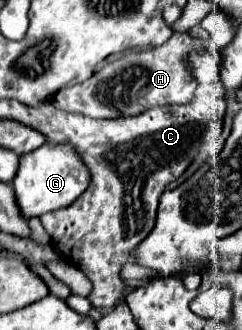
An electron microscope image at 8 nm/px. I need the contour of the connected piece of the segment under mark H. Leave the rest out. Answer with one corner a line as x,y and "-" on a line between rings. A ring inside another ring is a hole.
174,33
160,47
124,55
118,61
108,63
106,67
96,71
84,83
60,89
58,95
52,97
52,105
60,111
82,113
94,119
118,119
118,117
140,115
142,111
158,105
188,103
194,97
196,81
192,81
182,59
186,53
190,53
200,45
202,43
192,39
188,33
-
98,83
100,83
100,99
98,99

